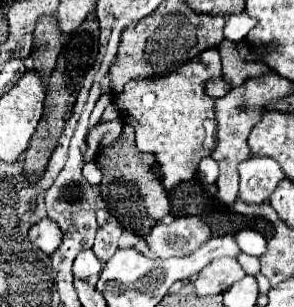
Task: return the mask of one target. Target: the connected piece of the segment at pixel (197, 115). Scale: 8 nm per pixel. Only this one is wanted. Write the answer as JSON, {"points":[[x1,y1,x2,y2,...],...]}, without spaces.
{"points":[[209,49,197,55,197,59,181,65,179,71,163,75,161,79,133,79,133,83,127,83,121,95,115,95,113,99,119,109,127,109,125,123,135,127,137,147,157,155,163,175,161,183,167,191,181,181,191,179,199,161,211,155,211,149,205,147,205,123,215,119,215,101,205,95,203,87,205,81,215,75,221,75,221,57,217,49]]}

